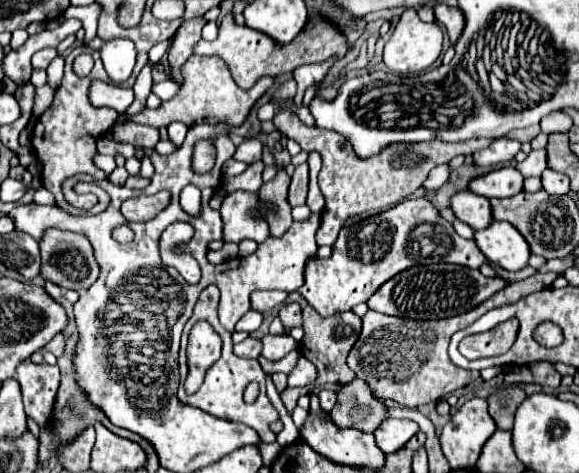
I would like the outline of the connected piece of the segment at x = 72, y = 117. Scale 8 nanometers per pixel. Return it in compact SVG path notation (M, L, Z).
M93 55L95 59L95 67L93 71L79 79L73 69L71 63L73 59L65 59L65 77L61 87L55 91L55 99L51 103L51 107L39 117L35 129L33 129L33 149L35 149L35 157L39 159L39 163L43 165L41 169L41 181L43 187L49 189L55 195L55 203L57 207L61 207L63 211L71 213L71 215L81 215L83 209L75 209L71 205L65 203L63 193L61 193L61 183L77 173L89 173L93 177L107 177L93 161L93 157L97 155L97 141L117 123L118 112L107 107L93 107L89 101L89 87L93 79L99 81L109 80L105 69L103 69L103 61L99 55Z

